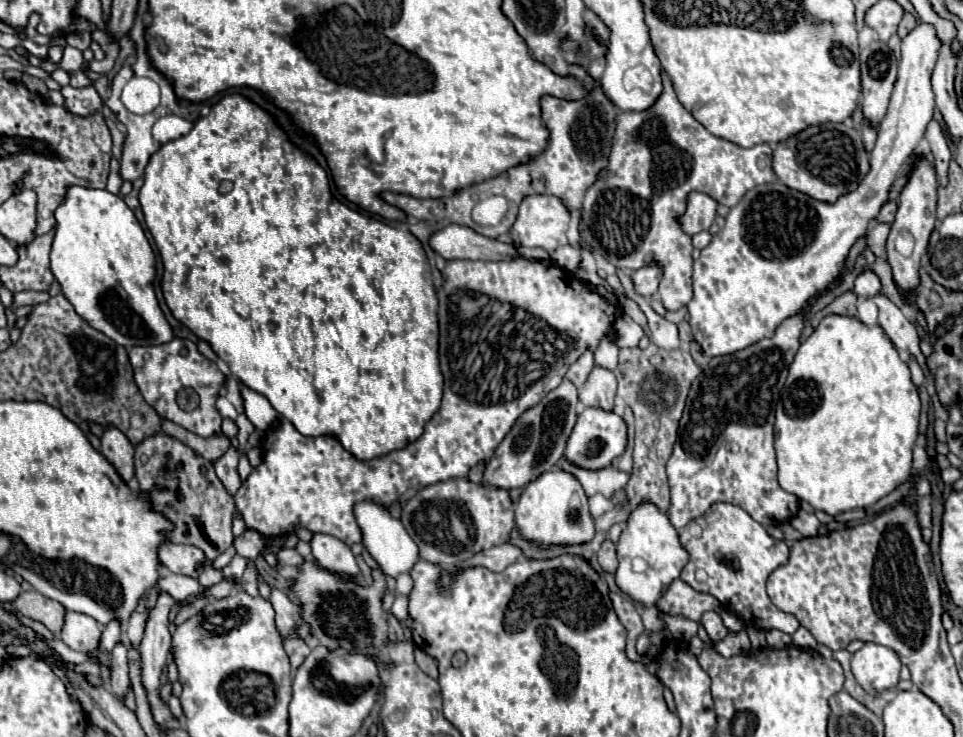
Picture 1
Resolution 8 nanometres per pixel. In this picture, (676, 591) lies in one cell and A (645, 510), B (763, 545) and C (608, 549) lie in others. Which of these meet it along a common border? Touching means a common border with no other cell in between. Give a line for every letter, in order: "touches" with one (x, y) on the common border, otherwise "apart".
A: touches (666, 589)
B: touches (702, 592)
C: apart

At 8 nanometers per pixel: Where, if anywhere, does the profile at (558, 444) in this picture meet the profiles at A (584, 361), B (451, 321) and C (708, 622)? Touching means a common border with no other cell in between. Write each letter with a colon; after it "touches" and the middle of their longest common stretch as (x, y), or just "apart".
A: touches (571, 383)
B: touches (518, 418)
C: apart

